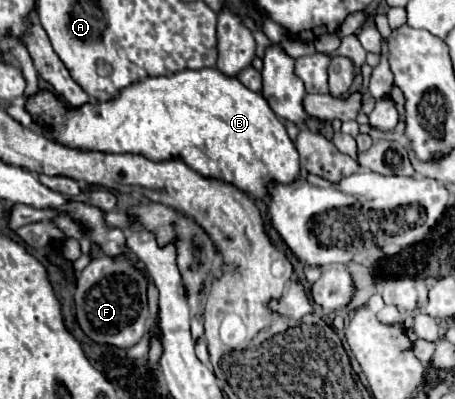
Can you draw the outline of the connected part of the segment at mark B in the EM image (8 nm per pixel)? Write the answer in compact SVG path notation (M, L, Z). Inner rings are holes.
M216 67L198 71L184 69L172 75L146 77L142 81L134 81L110 101L90 101L82 107L70 107L56 93L38 89L38 93L26 97L24 109L40 125L40 131L46 137L66 147L82 151L136 153L146 155L146 159L158 161L182 159L200 175L232 183L256 199L266 197L266 183L292 183L300 171L298 151L288 139L284 123L272 113L264 97L244 87L236 77L222 75L222 71L218 71Z

